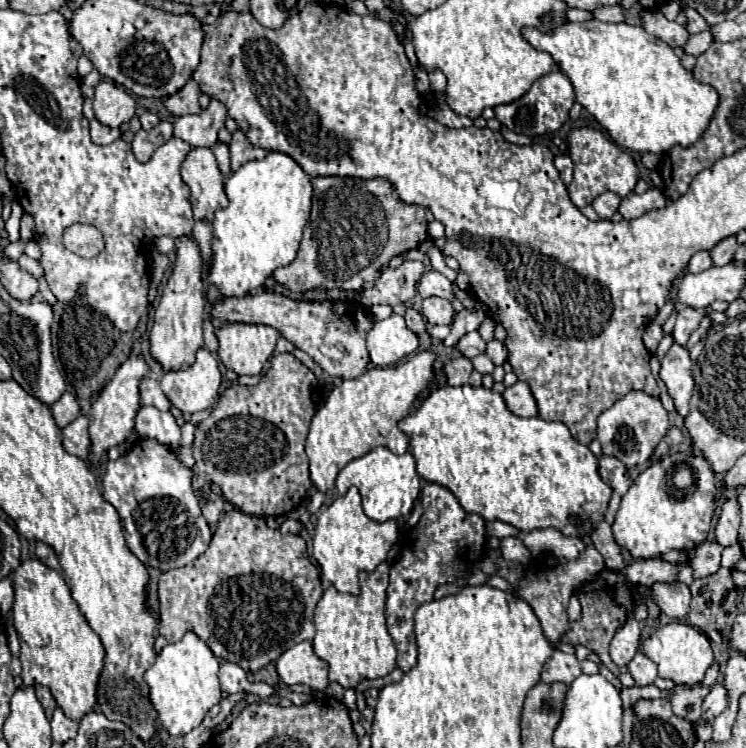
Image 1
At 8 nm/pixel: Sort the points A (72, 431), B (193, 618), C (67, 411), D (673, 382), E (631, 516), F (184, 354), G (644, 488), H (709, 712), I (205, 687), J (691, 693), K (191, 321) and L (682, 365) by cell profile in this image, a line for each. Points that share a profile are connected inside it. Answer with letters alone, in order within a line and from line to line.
A
B
C
D L
E G
F K
H
I
J

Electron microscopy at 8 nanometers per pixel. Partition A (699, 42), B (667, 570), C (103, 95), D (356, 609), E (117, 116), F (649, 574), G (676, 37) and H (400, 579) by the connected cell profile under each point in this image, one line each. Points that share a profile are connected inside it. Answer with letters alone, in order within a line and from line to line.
A
B F
C E
D
G
H

